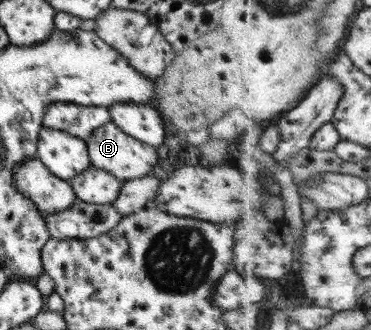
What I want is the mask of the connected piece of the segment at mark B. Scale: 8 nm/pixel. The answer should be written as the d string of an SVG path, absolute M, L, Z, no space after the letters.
M106 122L93 129L85 139L90 165L108 172L121 182L144 177L156 166L157 153L152 146L126 135L112 122Z

